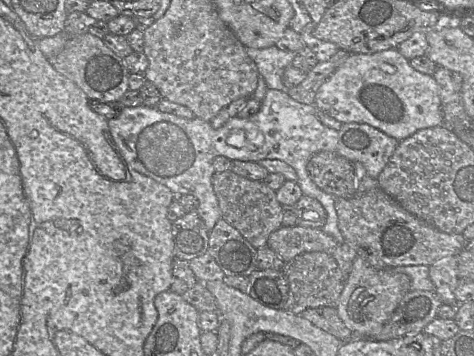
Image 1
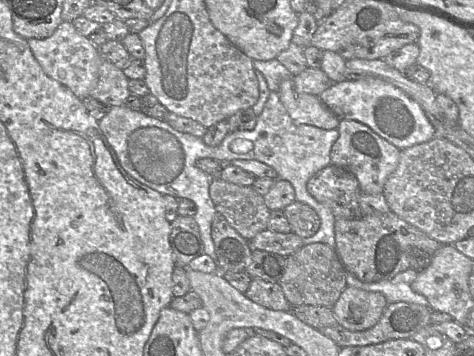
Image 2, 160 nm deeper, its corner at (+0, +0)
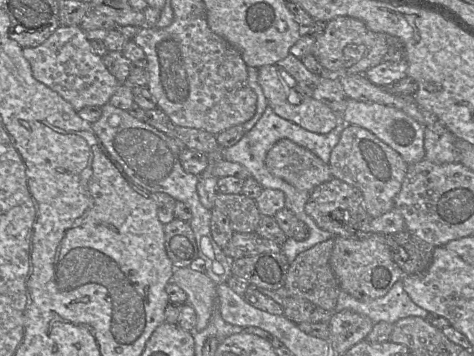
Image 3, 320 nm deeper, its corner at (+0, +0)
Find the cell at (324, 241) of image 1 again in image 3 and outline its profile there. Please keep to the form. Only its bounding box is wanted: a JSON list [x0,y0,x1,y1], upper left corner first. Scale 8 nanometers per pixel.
[222,232,282,260]

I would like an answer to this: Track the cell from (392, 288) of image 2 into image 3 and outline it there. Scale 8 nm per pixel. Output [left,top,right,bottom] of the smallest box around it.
[333,279,429,324]

